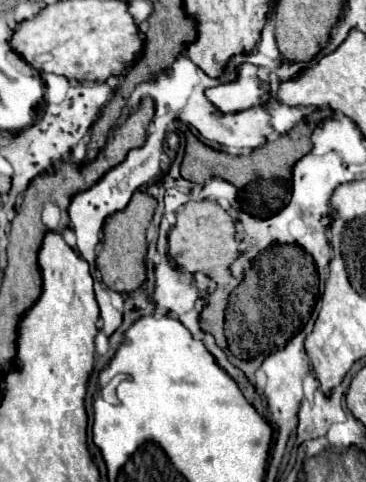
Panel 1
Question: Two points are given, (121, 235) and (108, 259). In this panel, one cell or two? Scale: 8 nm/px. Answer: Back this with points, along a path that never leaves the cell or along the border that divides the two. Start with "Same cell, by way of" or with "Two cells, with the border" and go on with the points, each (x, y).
Same cell, by way of (118, 250)

